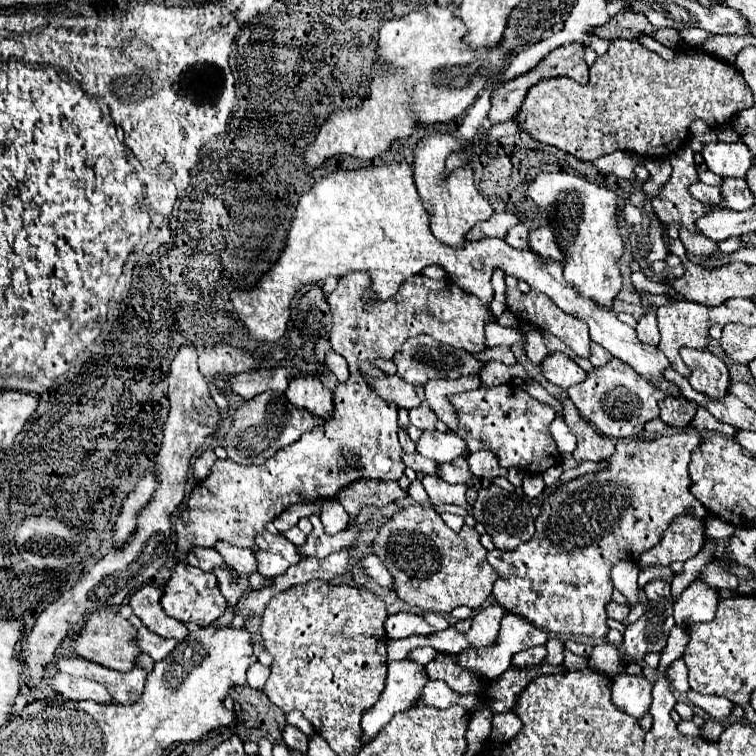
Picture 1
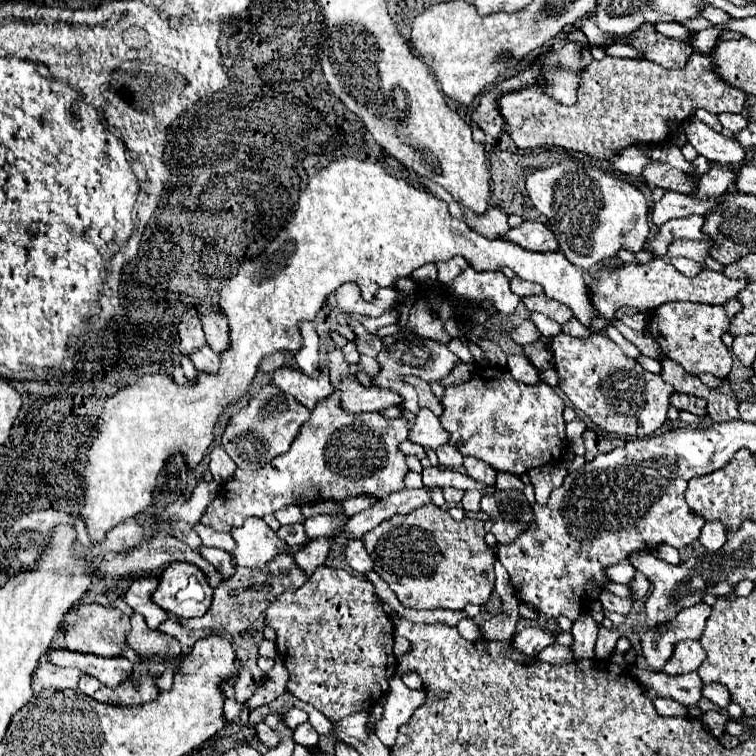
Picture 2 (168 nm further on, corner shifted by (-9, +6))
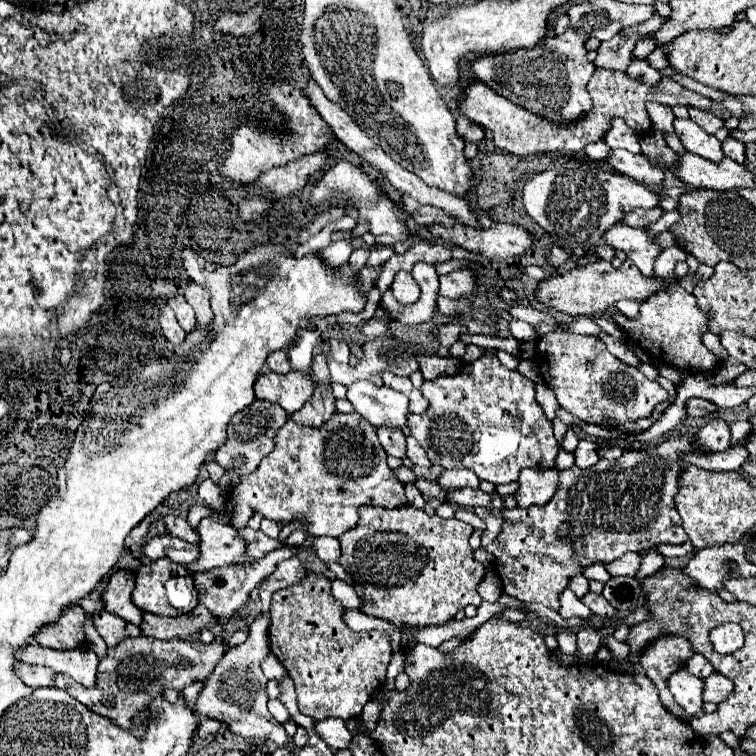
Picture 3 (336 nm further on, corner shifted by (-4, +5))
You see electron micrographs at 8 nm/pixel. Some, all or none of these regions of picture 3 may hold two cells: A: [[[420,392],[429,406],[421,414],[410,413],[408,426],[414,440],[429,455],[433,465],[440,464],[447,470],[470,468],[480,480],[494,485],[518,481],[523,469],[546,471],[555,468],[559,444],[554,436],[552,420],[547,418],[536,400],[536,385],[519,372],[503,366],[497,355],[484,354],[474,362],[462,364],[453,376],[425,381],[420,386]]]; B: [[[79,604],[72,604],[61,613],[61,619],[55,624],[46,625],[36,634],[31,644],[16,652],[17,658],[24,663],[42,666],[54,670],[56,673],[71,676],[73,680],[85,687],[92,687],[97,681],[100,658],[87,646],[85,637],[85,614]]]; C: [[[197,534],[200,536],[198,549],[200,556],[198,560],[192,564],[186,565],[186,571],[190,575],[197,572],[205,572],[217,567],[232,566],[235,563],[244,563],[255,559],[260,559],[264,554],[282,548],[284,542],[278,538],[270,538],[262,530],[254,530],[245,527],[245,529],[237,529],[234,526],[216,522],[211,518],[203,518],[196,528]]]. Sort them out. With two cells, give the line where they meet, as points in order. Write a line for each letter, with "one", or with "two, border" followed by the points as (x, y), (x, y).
A: one
B: two, border (34, 641), (40, 645), (58, 649), (86, 646)
C: two, border (239, 529), (237, 534), (245, 541), (246, 548), (245, 553), (238, 562)

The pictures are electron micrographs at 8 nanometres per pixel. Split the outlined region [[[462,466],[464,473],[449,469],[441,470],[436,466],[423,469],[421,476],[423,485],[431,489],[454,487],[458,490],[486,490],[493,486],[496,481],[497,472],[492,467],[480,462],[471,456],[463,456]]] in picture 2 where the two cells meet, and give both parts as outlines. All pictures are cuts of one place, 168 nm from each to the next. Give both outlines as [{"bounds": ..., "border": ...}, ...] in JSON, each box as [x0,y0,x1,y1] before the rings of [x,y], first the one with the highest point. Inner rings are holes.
[{"bounds":[462,456,497,486],"border":[[[463,456],[462,466],[466,476],[472,477],[474,481],[485,483],[485,485],[488,486],[495,484],[497,477],[496,470],[480,462],[480,459],[471,456]]]},{"bounds":[422,466,488,491],"border":[[[430,466],[423,469],[422,473],[423,485],[431,489],[454,487],[458,490],[478,490],[482,491],[488,488],[485,483],[474,481],[472,477],[466,476],[465,473],[452,471],[449,469],[441,470],[436,466]]]}]

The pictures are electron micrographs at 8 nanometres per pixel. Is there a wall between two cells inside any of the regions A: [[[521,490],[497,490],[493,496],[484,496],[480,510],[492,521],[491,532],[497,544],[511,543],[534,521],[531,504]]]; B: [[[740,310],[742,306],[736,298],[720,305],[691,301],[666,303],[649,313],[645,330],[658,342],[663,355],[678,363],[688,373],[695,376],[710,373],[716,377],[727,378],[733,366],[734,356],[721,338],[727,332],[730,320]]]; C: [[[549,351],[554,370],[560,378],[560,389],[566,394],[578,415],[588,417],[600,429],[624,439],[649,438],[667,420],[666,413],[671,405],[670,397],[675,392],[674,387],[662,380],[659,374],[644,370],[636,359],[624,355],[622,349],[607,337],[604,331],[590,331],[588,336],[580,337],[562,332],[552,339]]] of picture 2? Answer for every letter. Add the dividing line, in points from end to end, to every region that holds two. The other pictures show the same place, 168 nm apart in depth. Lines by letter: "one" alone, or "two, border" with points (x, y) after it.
A: one
B: one
C: one

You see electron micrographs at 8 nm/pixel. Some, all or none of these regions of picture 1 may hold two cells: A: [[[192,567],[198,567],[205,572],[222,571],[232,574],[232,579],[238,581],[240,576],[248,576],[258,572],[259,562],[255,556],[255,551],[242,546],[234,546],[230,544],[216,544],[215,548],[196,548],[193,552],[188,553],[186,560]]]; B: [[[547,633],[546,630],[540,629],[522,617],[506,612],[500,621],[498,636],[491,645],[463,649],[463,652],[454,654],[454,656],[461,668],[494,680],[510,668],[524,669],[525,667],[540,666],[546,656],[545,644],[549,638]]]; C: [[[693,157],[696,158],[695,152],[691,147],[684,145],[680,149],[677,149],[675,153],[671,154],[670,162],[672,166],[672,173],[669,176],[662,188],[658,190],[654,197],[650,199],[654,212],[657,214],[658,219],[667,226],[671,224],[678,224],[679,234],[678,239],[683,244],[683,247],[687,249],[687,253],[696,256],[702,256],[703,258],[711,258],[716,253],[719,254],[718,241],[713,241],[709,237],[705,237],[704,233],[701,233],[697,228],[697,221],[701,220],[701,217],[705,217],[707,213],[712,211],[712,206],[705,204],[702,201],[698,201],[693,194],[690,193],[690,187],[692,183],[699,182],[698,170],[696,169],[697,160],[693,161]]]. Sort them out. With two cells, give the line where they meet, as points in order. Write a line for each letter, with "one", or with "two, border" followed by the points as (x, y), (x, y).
A: two, border (214, 549), (227, 562), (240, 575)
B: two, border (544, 646), (536, 644), (519, 650), (510, 659), (510, 667)
C: one

